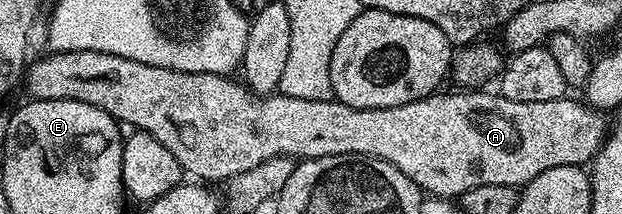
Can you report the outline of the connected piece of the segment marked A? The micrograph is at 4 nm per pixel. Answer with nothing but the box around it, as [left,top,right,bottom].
[27,51,606,197]

